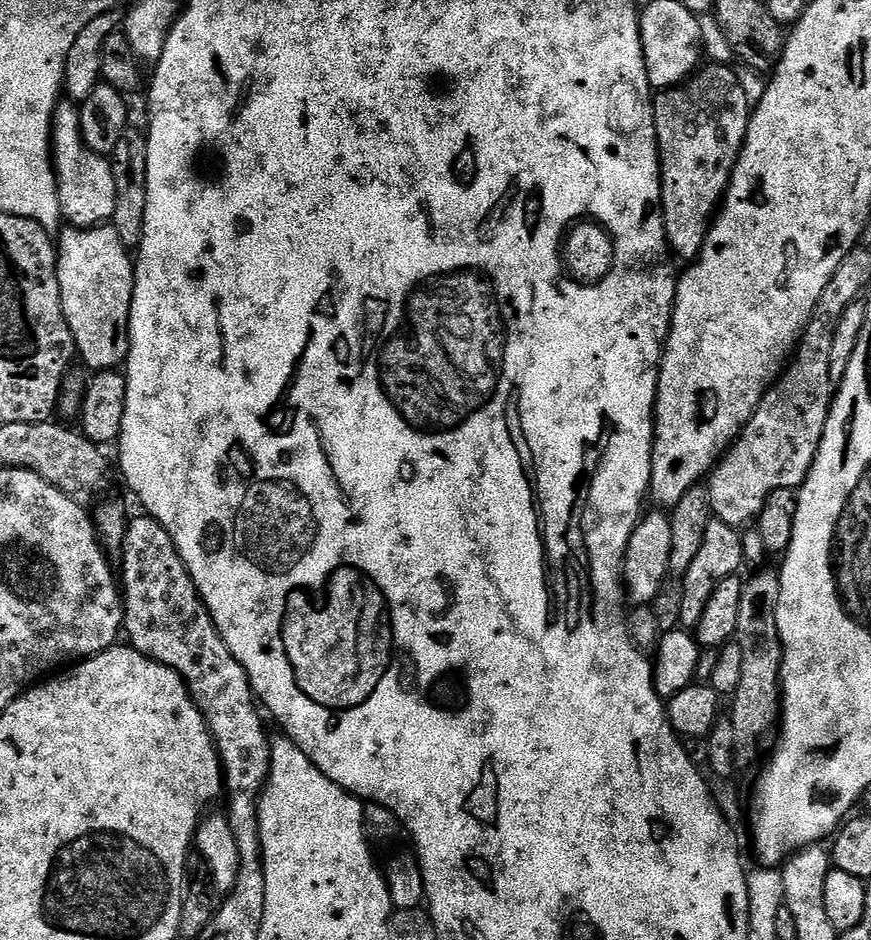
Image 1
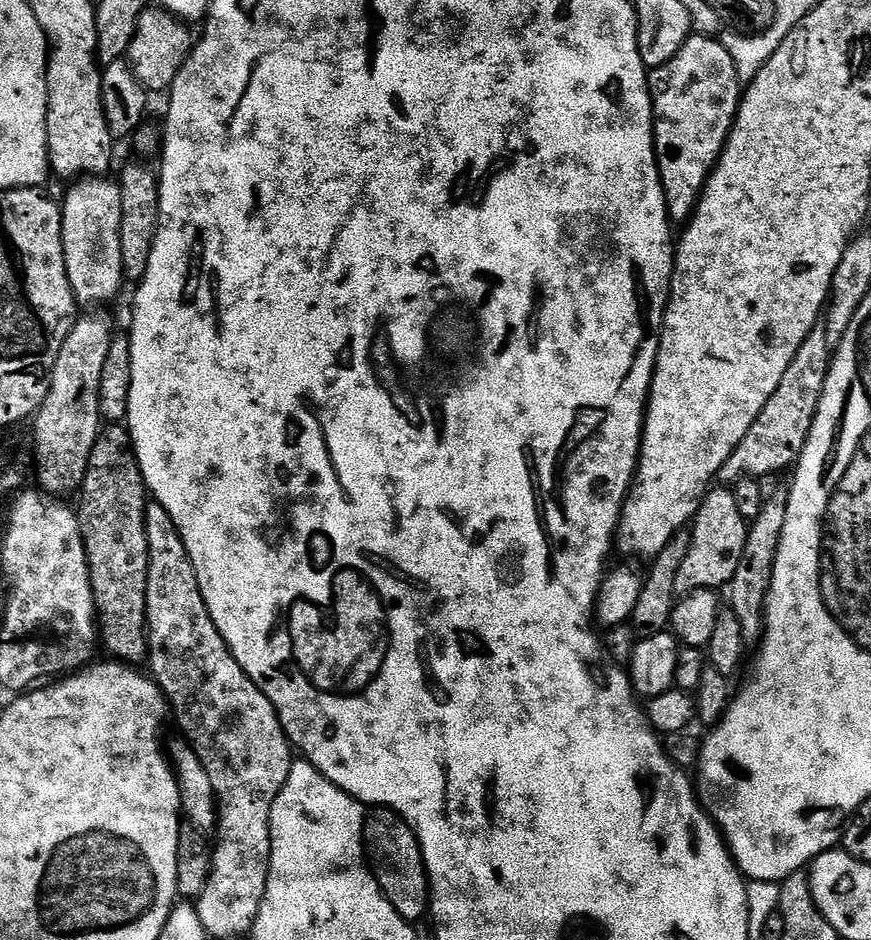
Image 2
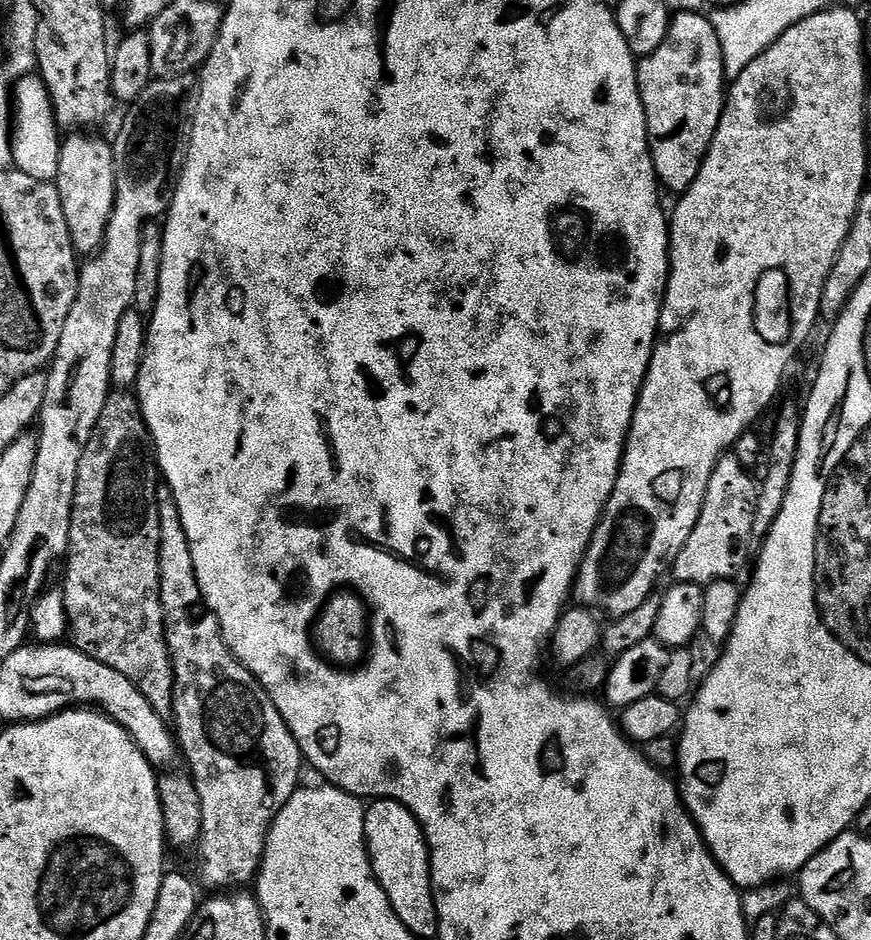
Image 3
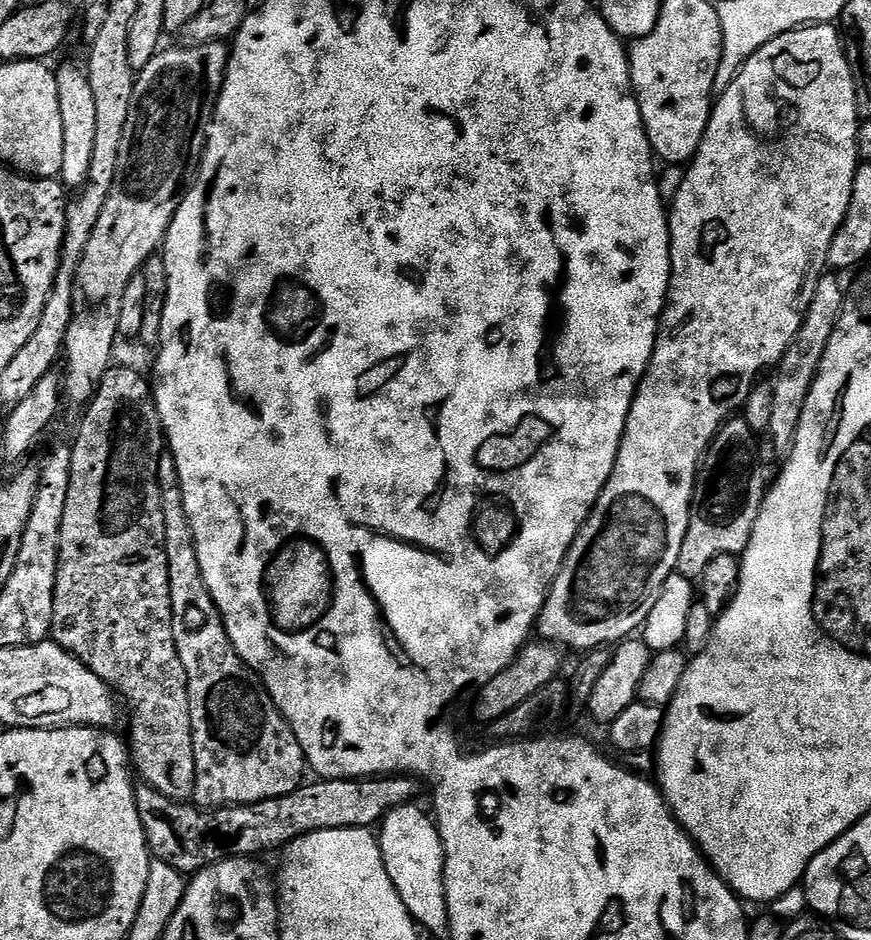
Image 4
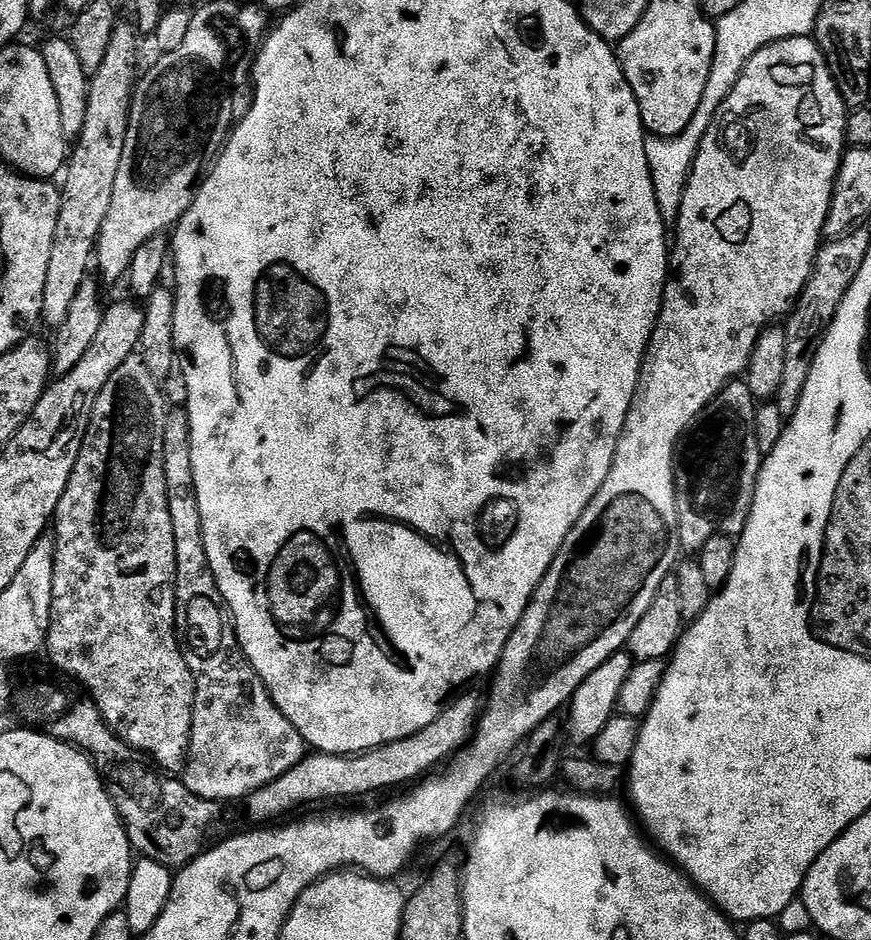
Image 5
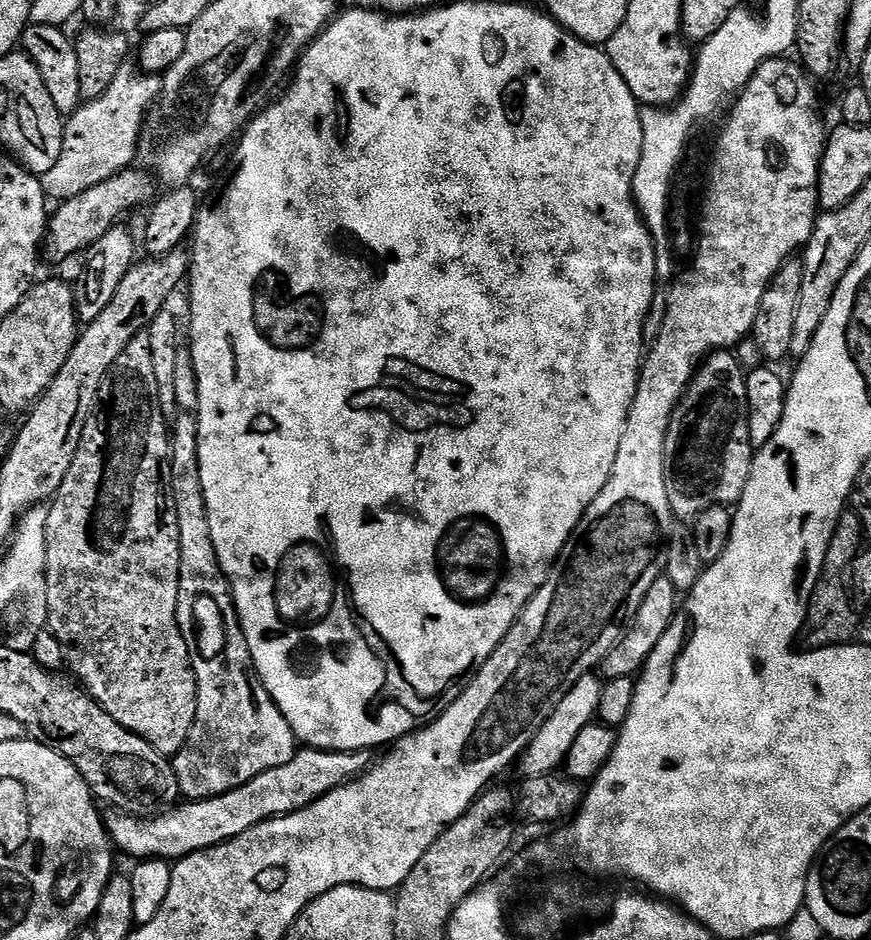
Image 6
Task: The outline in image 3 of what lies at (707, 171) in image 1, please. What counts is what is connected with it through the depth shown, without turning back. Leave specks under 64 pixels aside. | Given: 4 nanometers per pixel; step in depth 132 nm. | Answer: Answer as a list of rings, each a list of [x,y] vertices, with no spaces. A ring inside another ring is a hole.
[[[703,11],[675,13],[671,17],[662,46],[658,46],[654,54],[639,61],[638,75],[656,179],[667,191],[669,188],[675,194],[683,194],[692,185],[694,178],[698,178],[698,170],[702,170],[702,162],[714,142],[718,122],[724,113],[726,77],[722,62],[722,42],[718,42],[718,34],[711,19]]]

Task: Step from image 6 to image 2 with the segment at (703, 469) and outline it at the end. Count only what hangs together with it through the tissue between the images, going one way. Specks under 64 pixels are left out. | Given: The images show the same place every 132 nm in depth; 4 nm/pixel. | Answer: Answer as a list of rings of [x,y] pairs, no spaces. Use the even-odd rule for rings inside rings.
[[[713,487],[704,493],[700,508],[691,521],[690,554],[686,554],[682,570],[678,570],[677,593],[693,592],[699,588],[723,589],[734,578],[734,570],[738,570],[742,549],[746,546],[749,521],[744,520],[738,511],[738,502],[734,502],[731,487],[720,487],[724,488]]]

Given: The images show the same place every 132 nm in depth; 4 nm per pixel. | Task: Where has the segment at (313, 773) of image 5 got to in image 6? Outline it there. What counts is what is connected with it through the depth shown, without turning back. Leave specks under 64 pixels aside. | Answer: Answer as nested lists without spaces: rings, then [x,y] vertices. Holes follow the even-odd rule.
[[[301,747],[290,762],[274,766],[258,778],[250,778],[246,786],[230,790],[209,800],[194,800],[173,806],[159,816],[141,818],[125,812],[109,811],[106,816],[108,838],[117,849],[137,861],[167,860],[175,862],[195,852],[225,844],[227,840],[246,834],[254,826],[286,814],[294,814],[314,802],[318,802],[330,790],[367,772],[374,763],[371,751],[327,752],[321,748]]]

